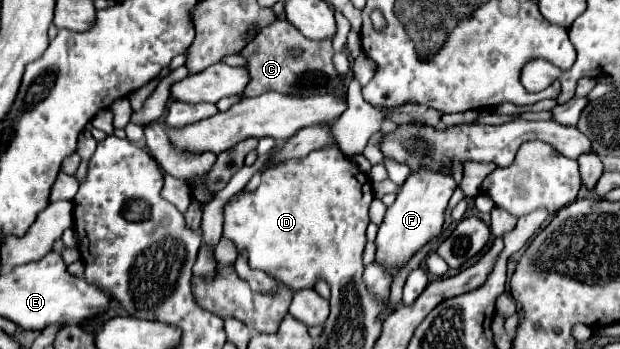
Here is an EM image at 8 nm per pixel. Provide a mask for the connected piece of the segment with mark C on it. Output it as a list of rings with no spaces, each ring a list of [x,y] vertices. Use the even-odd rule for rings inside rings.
[[[276,18],[270,26],[262,28],[258,36],[244,46],[240,52],[246,58],[246,70],[250,74],[250,82],[244,90],[244,96],[260,96],[264,92],[280,92],[290,96],[316,96],[316,94],[340,94],[344,90],[344,78],[334,68],[332,42],[330,40],[310,40],[302,36],[290,22]],[[298,46],[304,50],[300,58],[290,58],[286,54],[288,48]]]

